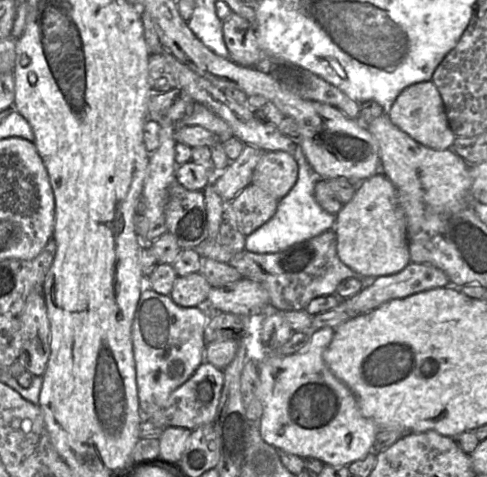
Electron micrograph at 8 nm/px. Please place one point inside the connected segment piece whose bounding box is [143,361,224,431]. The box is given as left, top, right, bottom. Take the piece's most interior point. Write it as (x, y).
(195, 403)

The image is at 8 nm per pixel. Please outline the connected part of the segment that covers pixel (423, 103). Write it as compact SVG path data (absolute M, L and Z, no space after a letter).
M432 81L416 83L404 89L393 103L388 117L415 141L434 150L450 149L456 138L449 126L441 95Z

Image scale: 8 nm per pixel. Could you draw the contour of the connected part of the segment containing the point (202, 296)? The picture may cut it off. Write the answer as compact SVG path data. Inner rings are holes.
M196 272L177 276L169 296L181 307L206 307L210 289L207 279L200 272Z

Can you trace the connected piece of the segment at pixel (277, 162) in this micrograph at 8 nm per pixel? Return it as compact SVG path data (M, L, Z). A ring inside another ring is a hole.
M264 151L254 169L252 184L281 200L295 185L298 172L293 155L284 151Z

